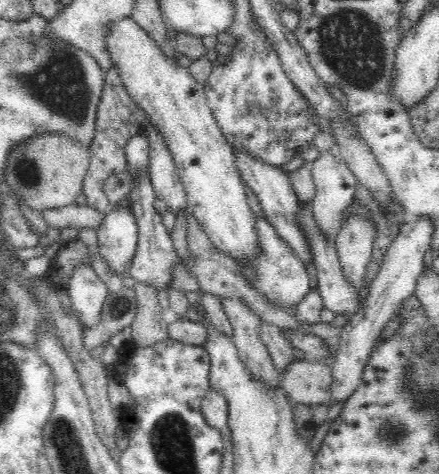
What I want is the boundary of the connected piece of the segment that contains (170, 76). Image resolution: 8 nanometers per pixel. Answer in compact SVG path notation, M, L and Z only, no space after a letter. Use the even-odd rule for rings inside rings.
M123 17L115 21L106 34L106 45L111 55L113 64L118 68L119 75L123 79L123 85L127 89L129 96L146 112L146 118L150 124L154 124L166 140L168 149L172 154L175 166L179 171L179 179L185 189L186 210L195 217L201 229L205 231L211 248L214 252L220 254L220 259L228 262L231 267L240 268L241 276L246 278L248 286L262 294L266 302L277 308L284 310L292 316L297 316L296 306L287 309L291 305L279 305L269 301L263 293L257 289L257 277L255 275L245 275L245 269L250 267L258 257L260 251L260 240L256 229L256 216L249 208L247 195L245 194L245 184L241 182L241 177L235 168L233 162L232 146L227 142L221 127L213 116L211 107L206 99L204 86L196 82L188 69L181 67L177 61L165 57L157 43L147 35L147 31L141 30L141 27L133 20L133 17Z

